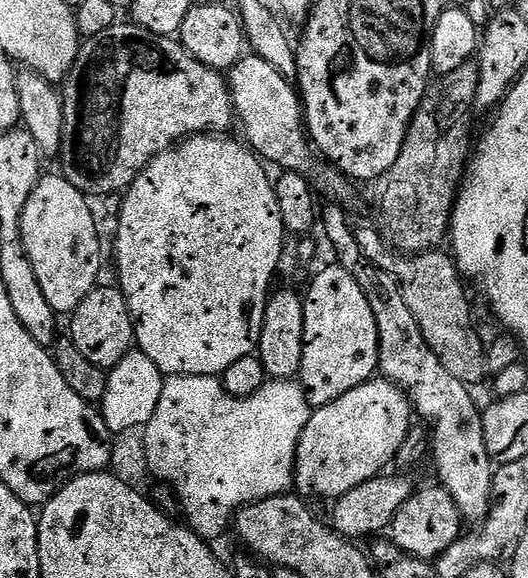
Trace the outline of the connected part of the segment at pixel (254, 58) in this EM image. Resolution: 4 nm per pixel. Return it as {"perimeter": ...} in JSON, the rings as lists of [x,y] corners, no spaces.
{"perimeter":[[[246,53],[229,68],[228,86],[237,122],[240,127],[242,123],[242,131],[246,134],[245,142],[267,164],[279,163],[279,168],[288,171],[309,172],[316,155],[304,128],[301,100],[295,84],[268,61],[255,53]]]}

